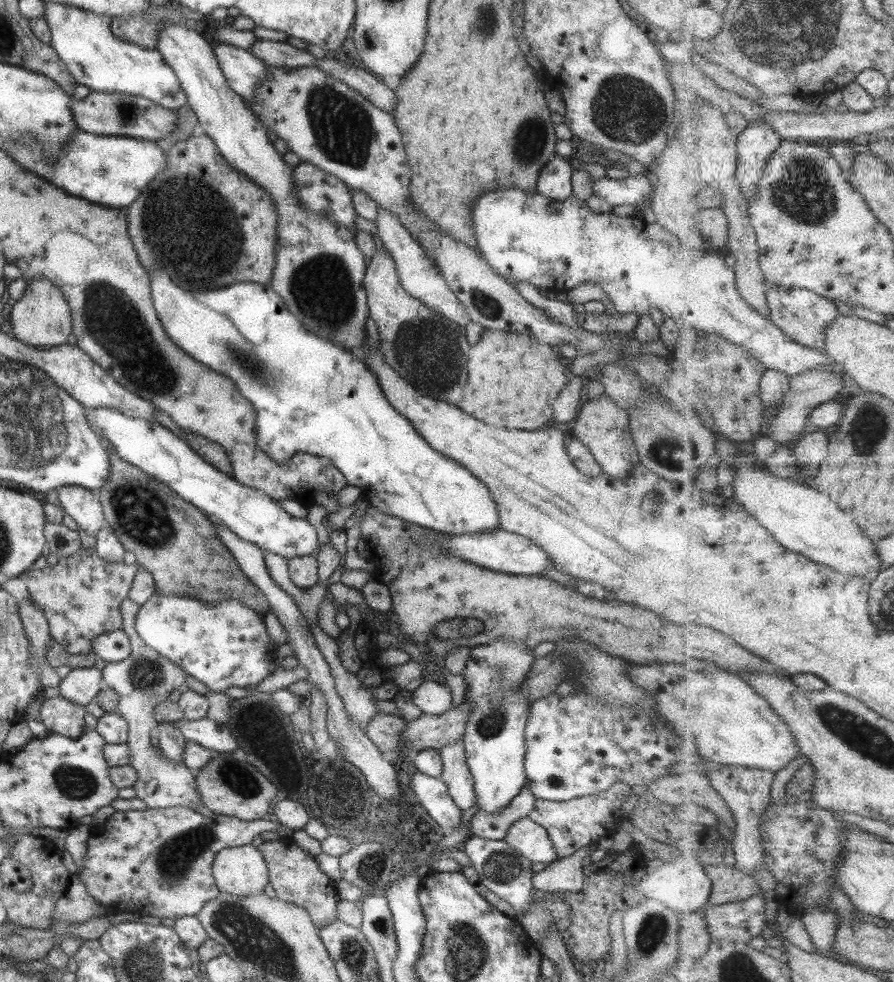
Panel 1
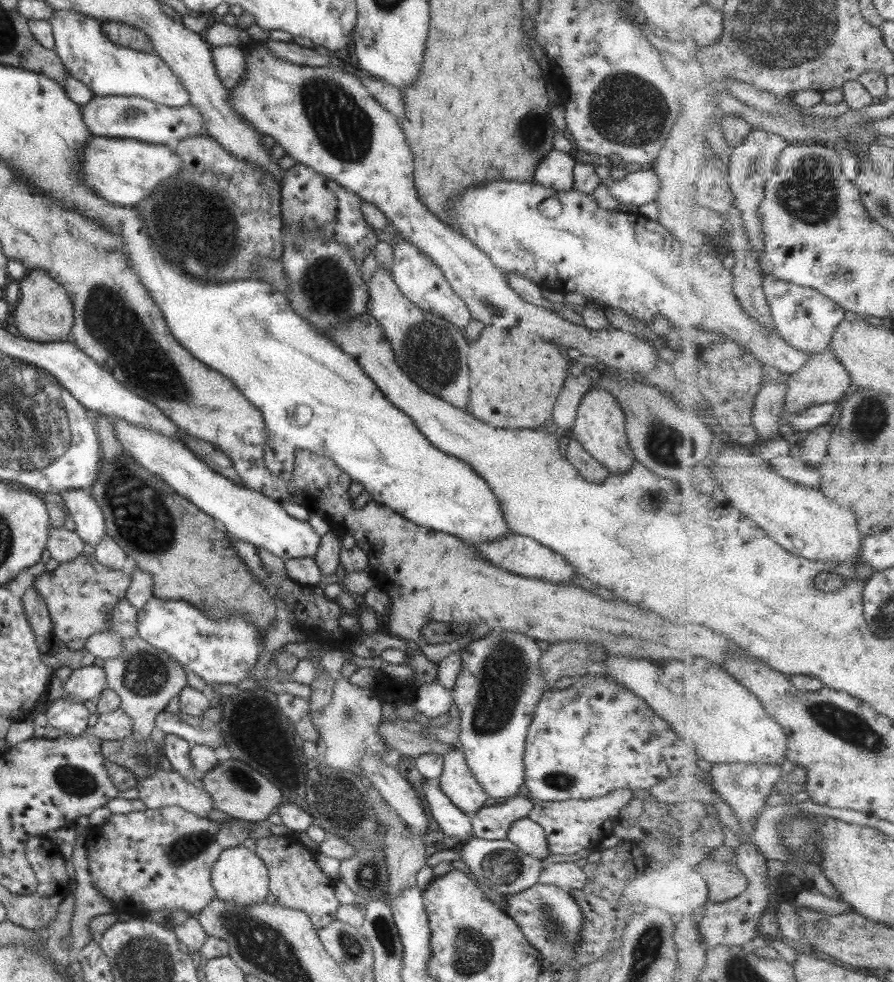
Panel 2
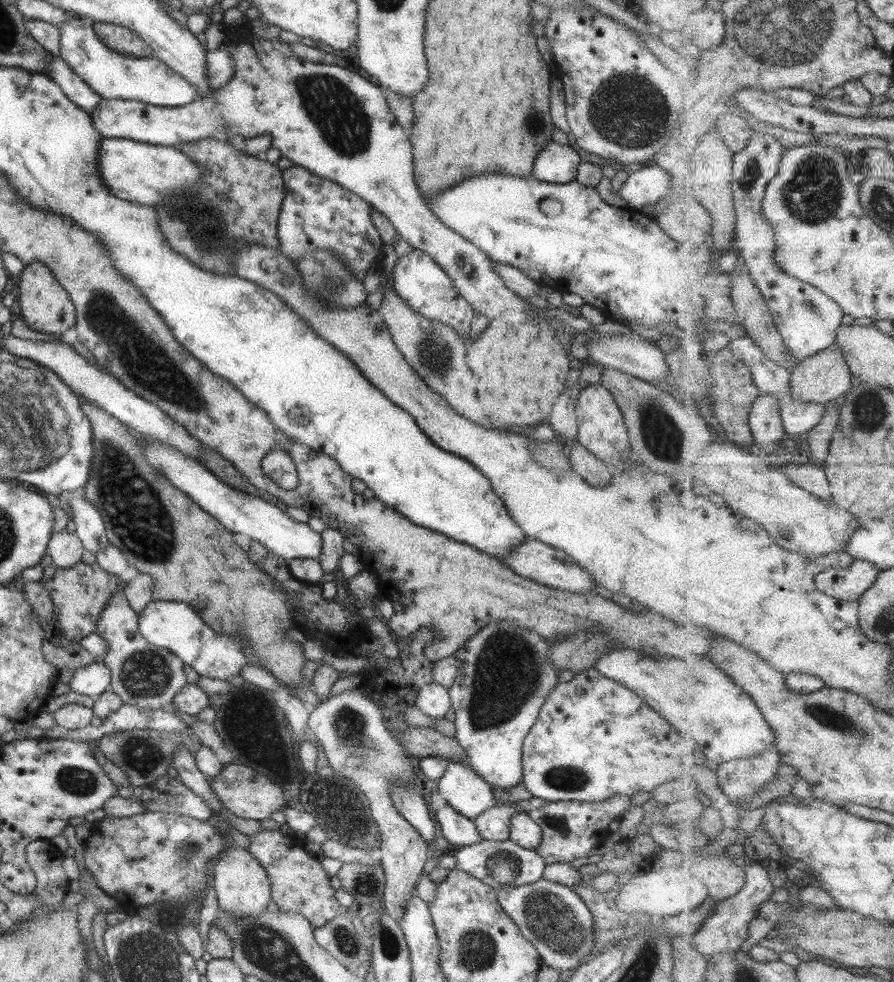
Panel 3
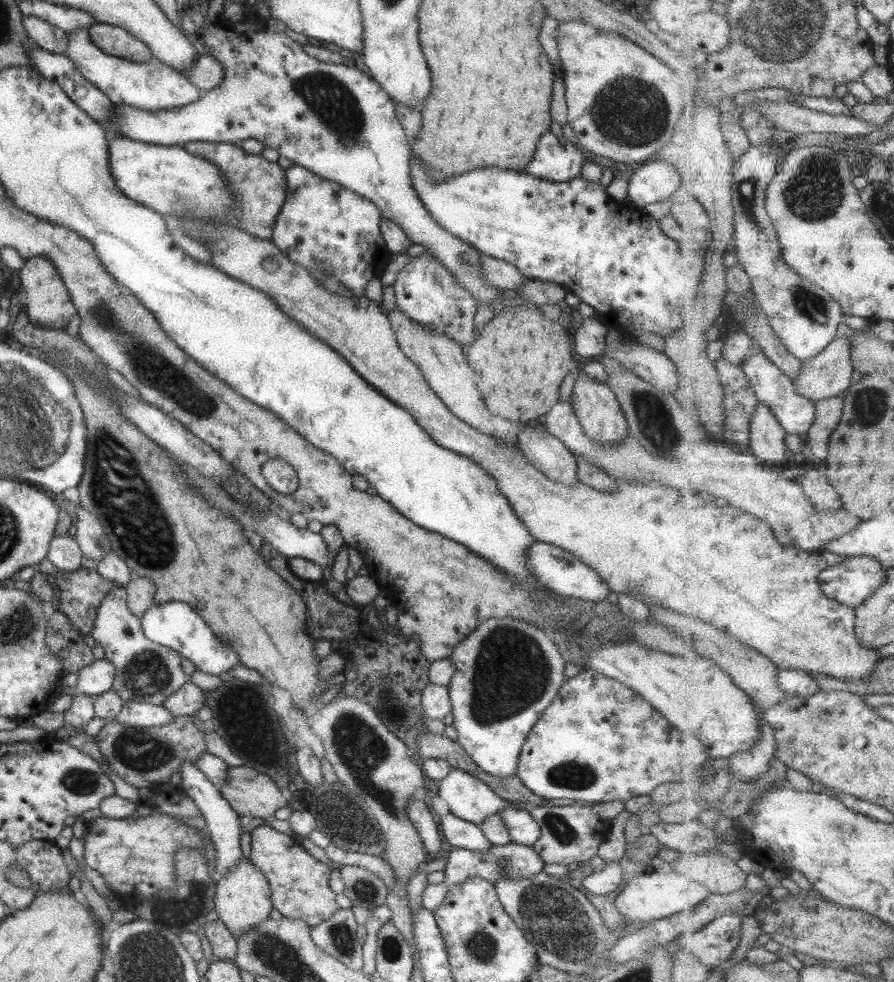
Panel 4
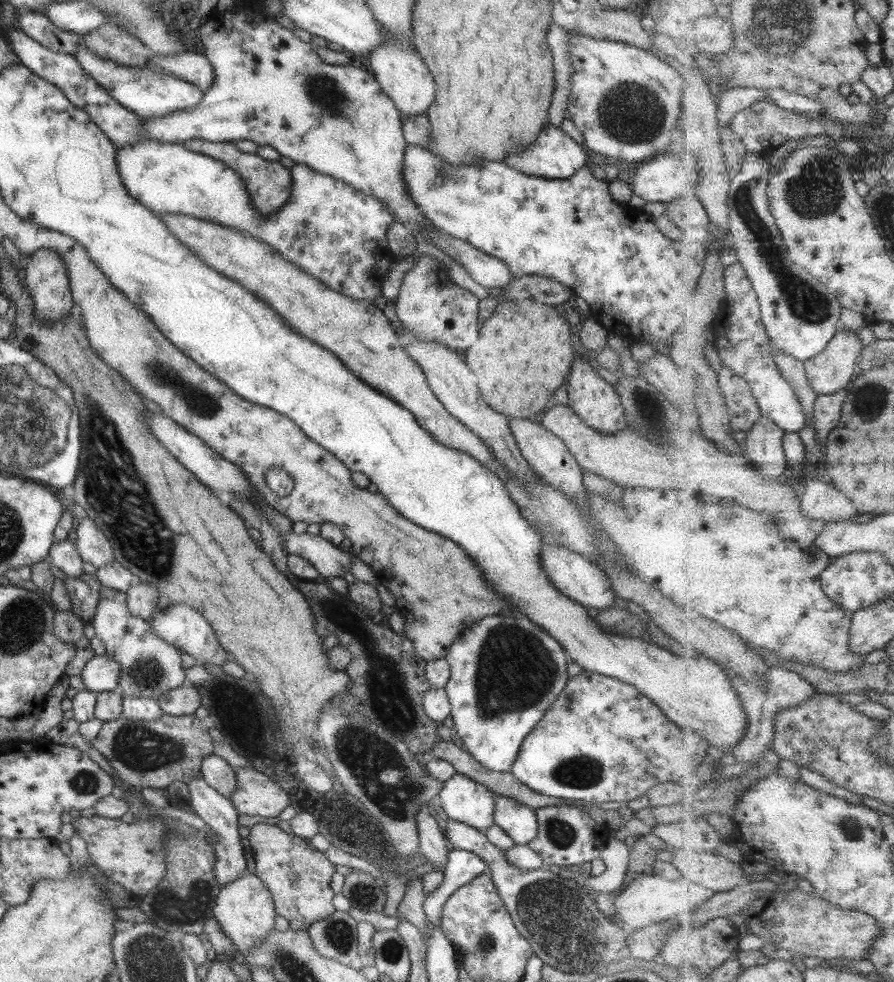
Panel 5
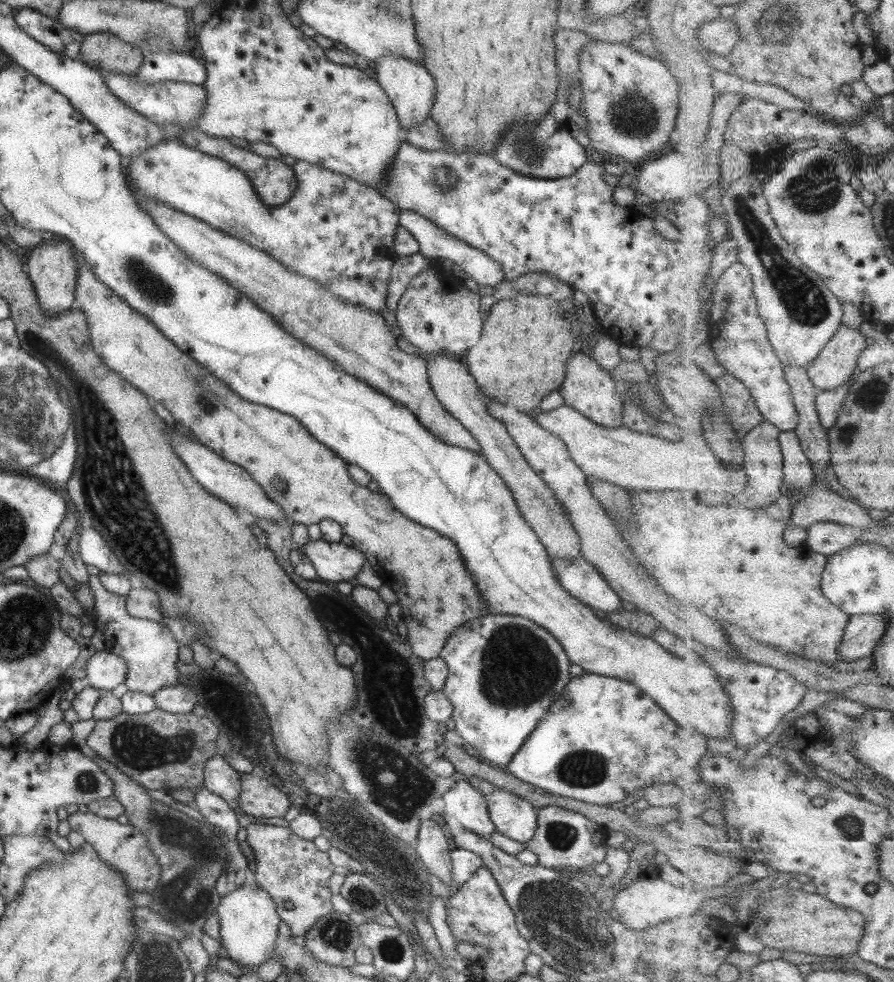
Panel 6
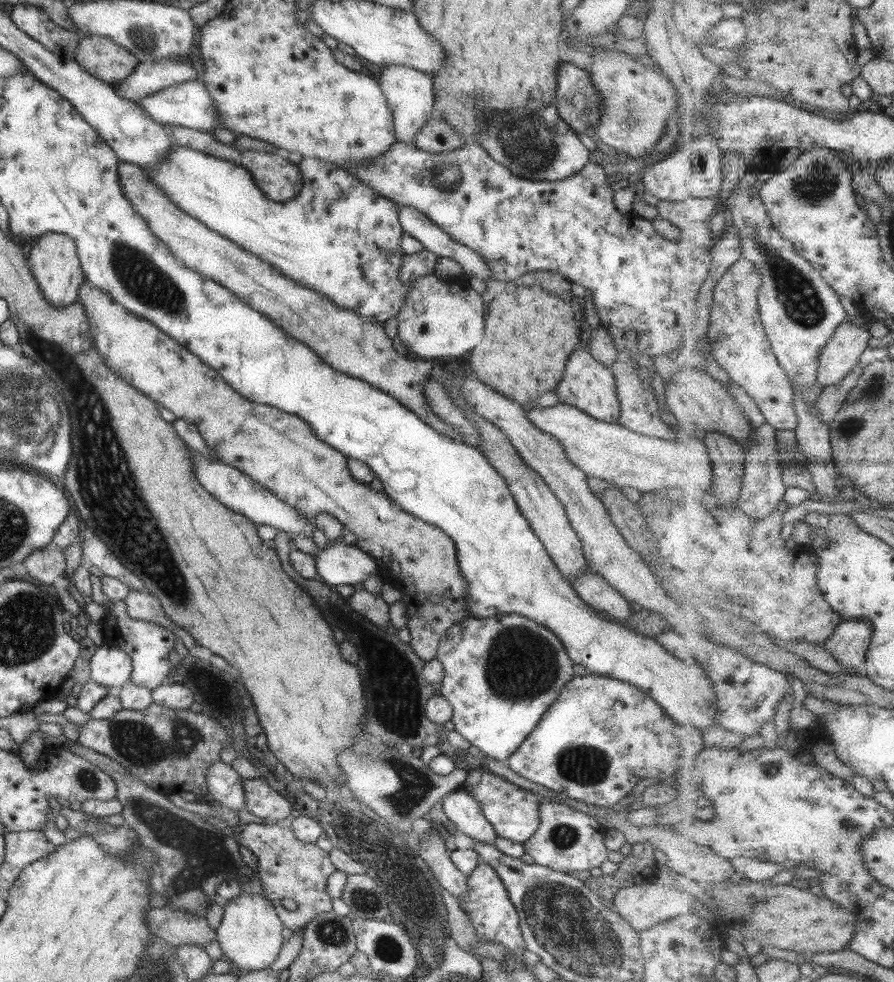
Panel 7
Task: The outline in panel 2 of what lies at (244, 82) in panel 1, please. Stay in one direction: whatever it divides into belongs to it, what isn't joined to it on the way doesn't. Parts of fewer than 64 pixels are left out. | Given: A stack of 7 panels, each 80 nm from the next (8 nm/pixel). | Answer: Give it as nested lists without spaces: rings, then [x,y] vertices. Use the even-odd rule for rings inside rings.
[[[222,45],[210,47],[212,63],[221,84],[230,89],[244,75],[244,58],[239,46]]]

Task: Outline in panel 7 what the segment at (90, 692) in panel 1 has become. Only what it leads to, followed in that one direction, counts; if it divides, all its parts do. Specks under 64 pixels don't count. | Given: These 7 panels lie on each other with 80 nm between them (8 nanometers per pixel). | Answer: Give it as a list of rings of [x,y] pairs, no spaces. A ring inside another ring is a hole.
[[[102,642],[92,654],[88,662],[90,668],[90,680],[106,686],[115,688],[123,686],[130,680],[132,662],[120,648]]]

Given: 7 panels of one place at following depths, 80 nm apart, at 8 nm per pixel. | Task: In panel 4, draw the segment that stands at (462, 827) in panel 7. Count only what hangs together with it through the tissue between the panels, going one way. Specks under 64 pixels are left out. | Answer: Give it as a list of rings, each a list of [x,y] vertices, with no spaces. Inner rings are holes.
[[[452,768],[445,778],[437,782],[434,794],[445,802],[446,812],[474,825],[481,824],[484,818],[498,813],[504,806],[517,805],[526,810],[531,806],[499,798],[481,780],[458,768]]]

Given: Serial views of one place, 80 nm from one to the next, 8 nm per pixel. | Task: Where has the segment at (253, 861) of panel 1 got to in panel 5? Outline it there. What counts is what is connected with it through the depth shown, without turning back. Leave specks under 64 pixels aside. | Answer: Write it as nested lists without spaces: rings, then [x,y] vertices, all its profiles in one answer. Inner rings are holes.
[[[247,872],[220,887],[212,910],[212,918],[217,921],[234,948],[235,959],[246,954],[254,944],[258,944],[274,930],[275,914],[274,902],[268,888],[257,878],[257,875]]]

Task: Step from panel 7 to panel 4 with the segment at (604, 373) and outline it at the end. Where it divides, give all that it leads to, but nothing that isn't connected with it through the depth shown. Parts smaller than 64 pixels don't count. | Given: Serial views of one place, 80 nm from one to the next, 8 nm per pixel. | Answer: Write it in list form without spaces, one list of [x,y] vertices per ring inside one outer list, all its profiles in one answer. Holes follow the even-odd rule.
[[[580,367],[577,369],[577,378],[573,378],[572,391],[569,398],[570,407],[578,418],[583,432],[588,439],[595,441],[598,445],[611,446],[627,436],[628,428],[626,420],[613,391],[599,380],[585,376]]]

